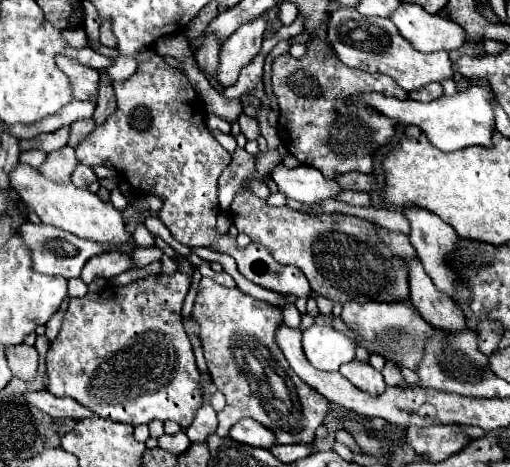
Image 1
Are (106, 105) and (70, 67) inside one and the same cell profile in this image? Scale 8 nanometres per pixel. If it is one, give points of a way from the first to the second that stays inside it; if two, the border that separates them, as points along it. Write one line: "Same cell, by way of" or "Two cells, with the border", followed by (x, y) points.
Two cells, with the border (95, 100), (97, 95), (99, 94), (99, 85), (101, 82), (100, 73), (98, 72), (98, 69)

